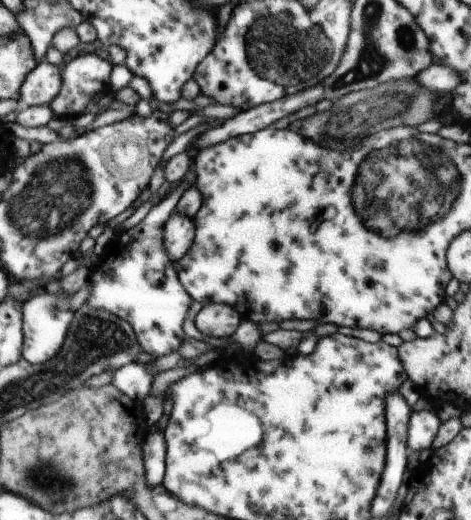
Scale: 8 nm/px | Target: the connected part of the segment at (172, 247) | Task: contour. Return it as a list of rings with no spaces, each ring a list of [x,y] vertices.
[[[173,211],[165,223],[163,232],[163,250],[177,264],[189,252],[195,236],[195,225],[192,218]]]

